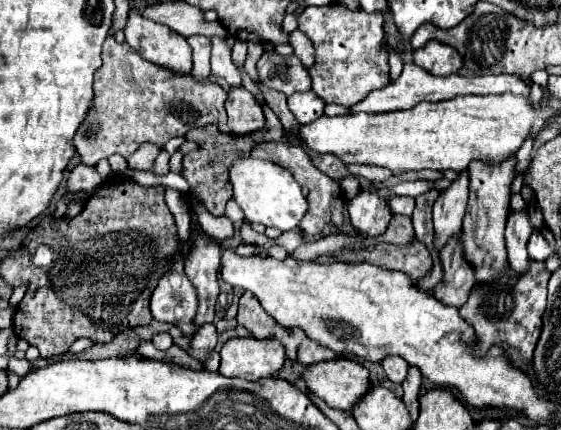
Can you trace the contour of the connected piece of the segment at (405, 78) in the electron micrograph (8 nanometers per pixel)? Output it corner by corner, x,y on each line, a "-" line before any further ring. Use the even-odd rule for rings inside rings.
405,64
403,72
397,80
389,82
385,88
371,92
363,102
351,106
351,112
391,112
391,110
407,110
413,108
417,102
423,100
431,100
431,102
439,102
439,100
451,100
459,94
503,94
503,92
511,92
523,98
531,96
531,84
525,82
519,76
509,76
509,74
499,74
499,76
461,76
461,74
451,74
447,78
437,78
431,76
423,68
415,66
415,64

